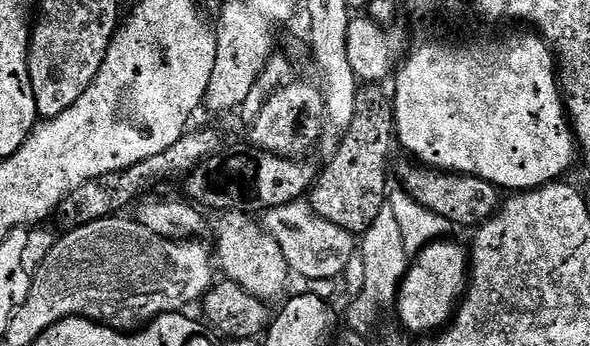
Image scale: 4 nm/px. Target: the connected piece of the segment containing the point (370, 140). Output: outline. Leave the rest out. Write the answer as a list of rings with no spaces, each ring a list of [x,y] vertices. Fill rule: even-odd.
[[[364,84],[359,87],[356,91],[356,103],[354,104],[354,120],[350,120],[350,128],[343,131],[342,137],[344,138],[340,142],[340,147],[336,150],[336,155],[325,164],[324,170],[319,171],[318,177],[310,191],[310,205],[314,208],[314,212],[317,213],[318,217],[322,220],[330,221],[332,224],[336,224],[338,228],[345,229],[346,232],[352,234],[353,236],[363,235],[365,230],[370,228],[370,224],[374,224],[374,220],[378,220],[378,212],[385,209],[386,206],[386,195],[389,193],[388,190],[388,178],[384,173],[388,170],[388,157],[392,154],[392,142],[394,146],[394,135],[396,132],[396,120],[394,117],[394,102],[388,94],[384,91],[385,87],[380,84]]]

